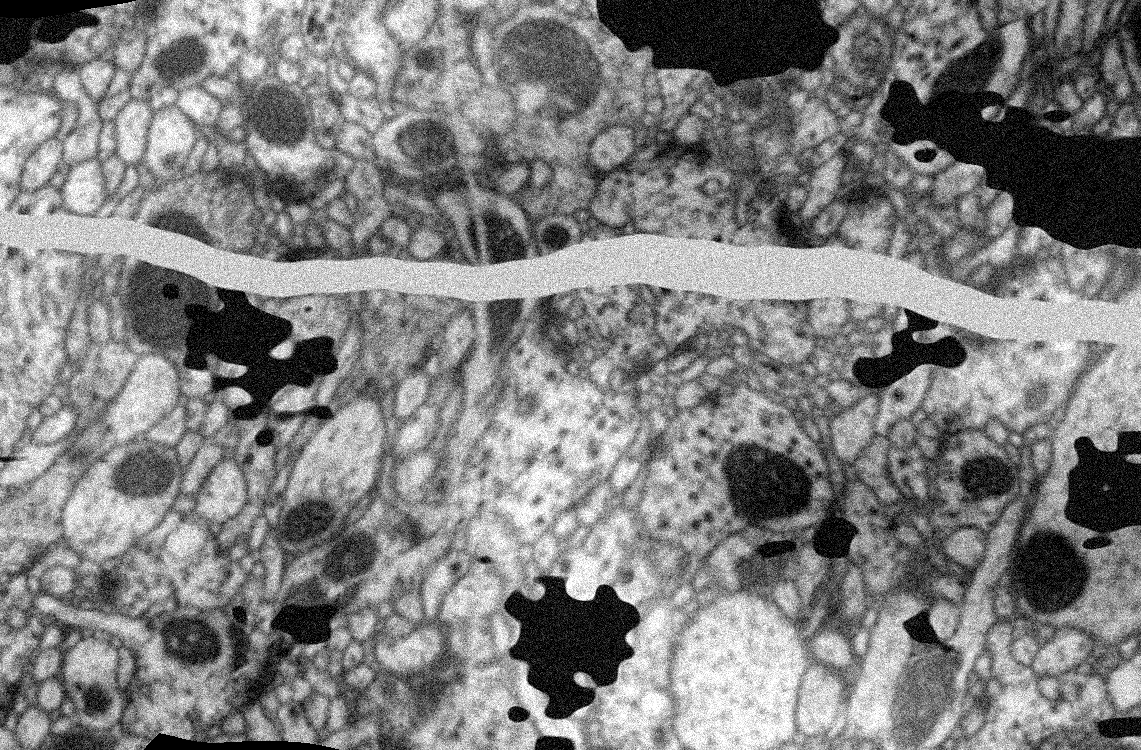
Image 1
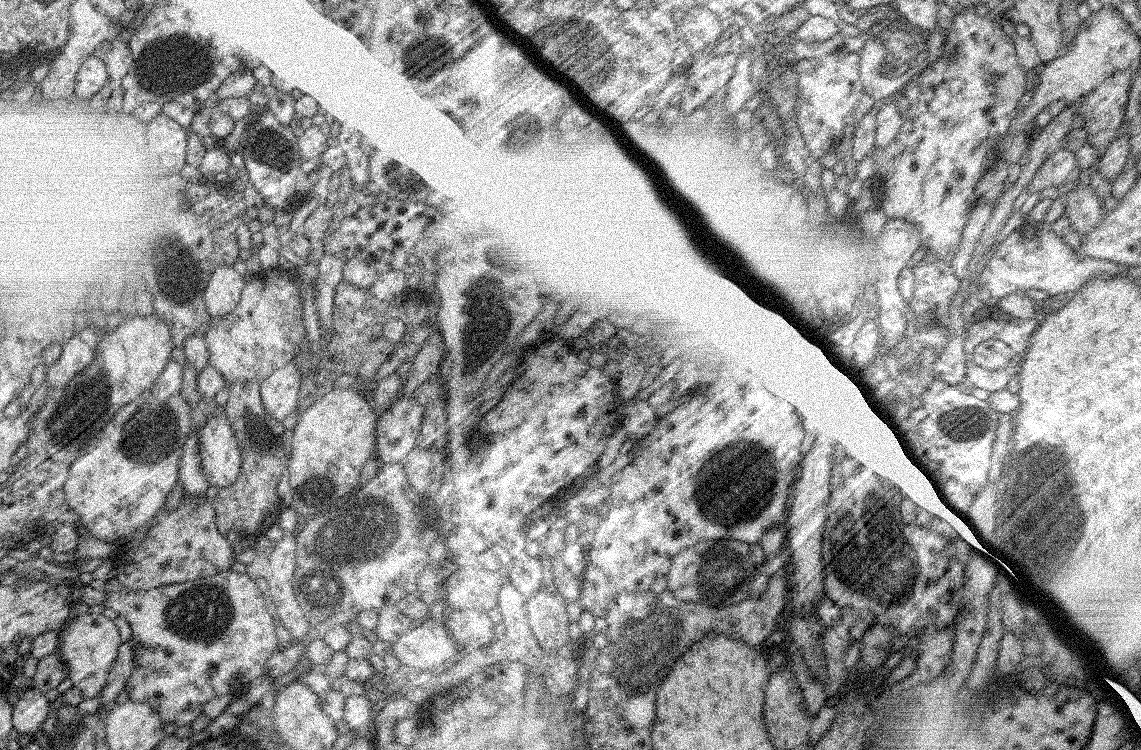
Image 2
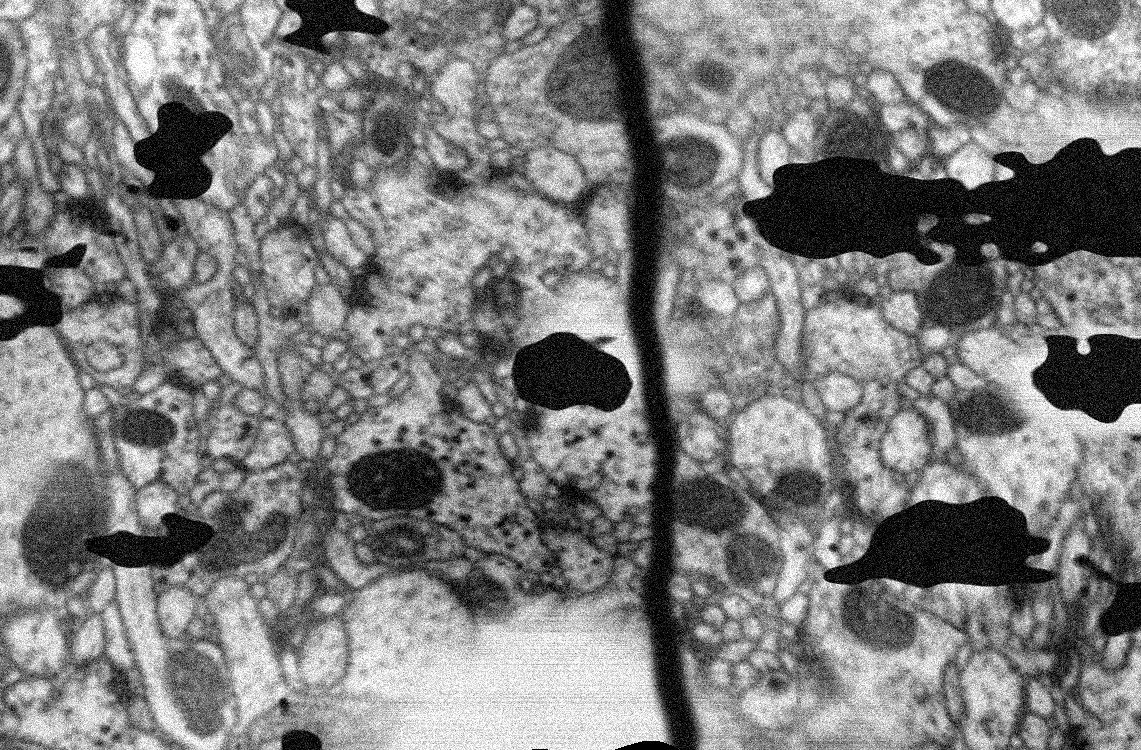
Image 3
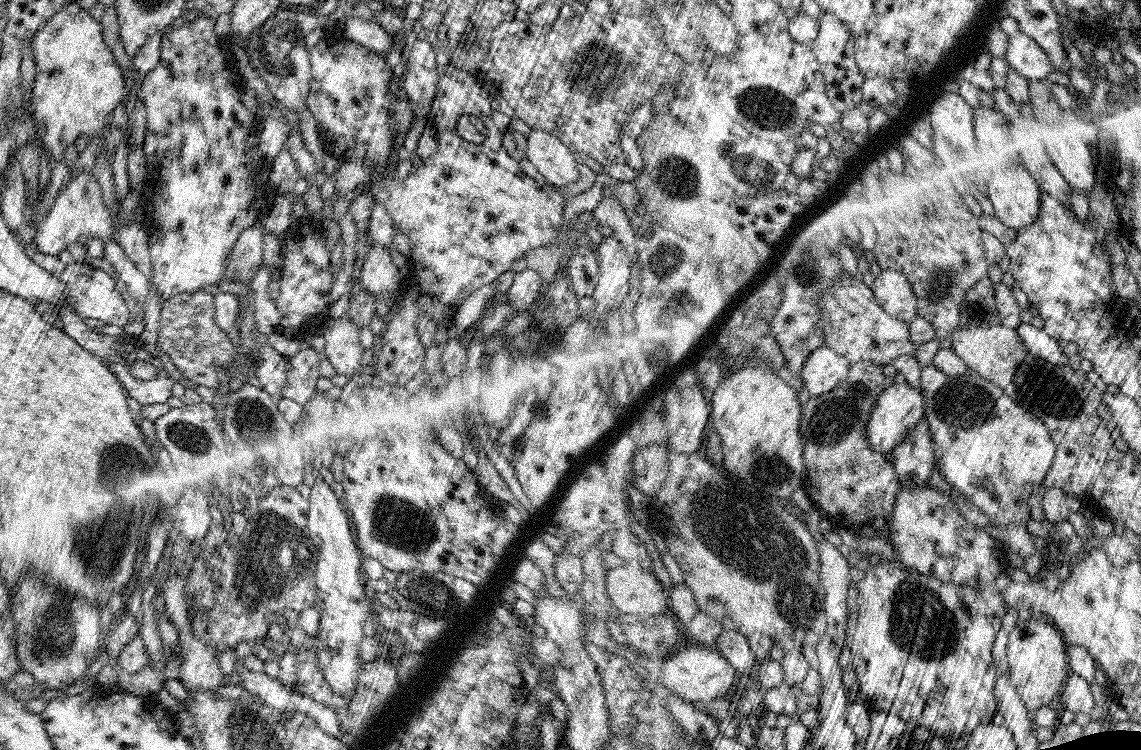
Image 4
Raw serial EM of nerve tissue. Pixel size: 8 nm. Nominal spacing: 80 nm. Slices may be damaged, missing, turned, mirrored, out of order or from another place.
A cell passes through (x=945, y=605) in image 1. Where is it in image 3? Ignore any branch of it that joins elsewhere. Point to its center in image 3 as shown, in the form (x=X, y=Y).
(x=174, y=608)

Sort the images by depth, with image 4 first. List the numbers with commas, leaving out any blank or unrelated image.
4, 2, 3, 1

